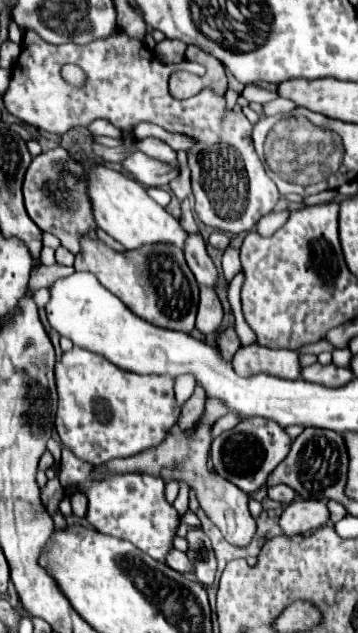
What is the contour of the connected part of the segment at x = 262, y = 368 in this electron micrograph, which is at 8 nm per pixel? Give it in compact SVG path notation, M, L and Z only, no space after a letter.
M260 344L240 346L232 358L234 370L238 374L274 374L278 378L298 378L300 376L300 354L288 348L268 348Z

